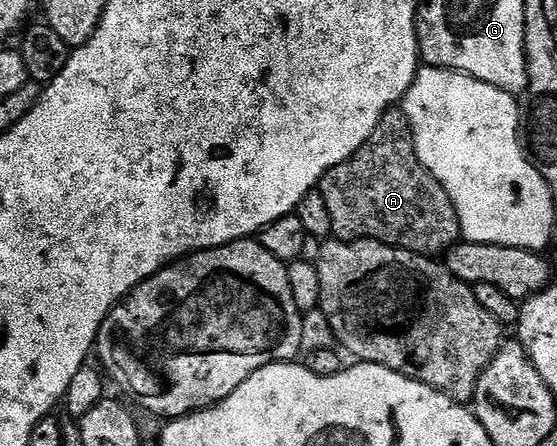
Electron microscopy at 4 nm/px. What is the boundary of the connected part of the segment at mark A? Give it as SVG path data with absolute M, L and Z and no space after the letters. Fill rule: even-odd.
M400 107L384 113L360 150L324 174L318 192L326 199L332 232L342 241L365 237L435 258L447 254L462 237L454 203L418 159L408 116Z

